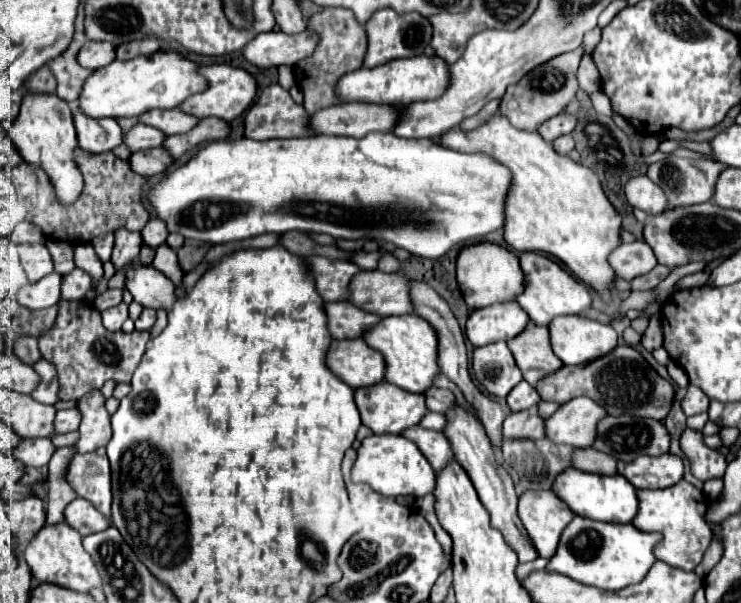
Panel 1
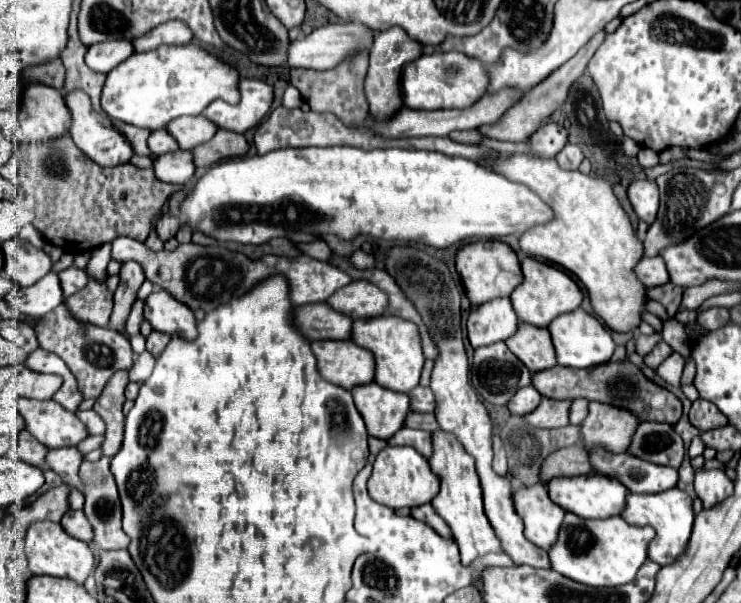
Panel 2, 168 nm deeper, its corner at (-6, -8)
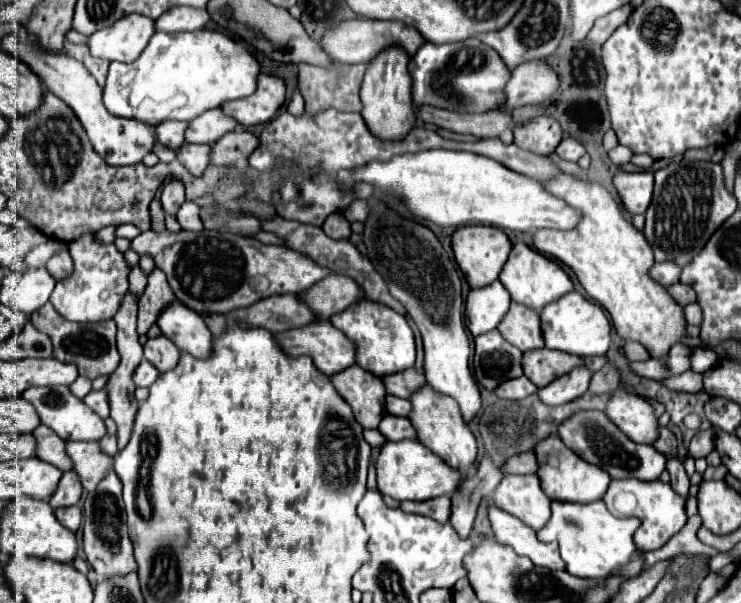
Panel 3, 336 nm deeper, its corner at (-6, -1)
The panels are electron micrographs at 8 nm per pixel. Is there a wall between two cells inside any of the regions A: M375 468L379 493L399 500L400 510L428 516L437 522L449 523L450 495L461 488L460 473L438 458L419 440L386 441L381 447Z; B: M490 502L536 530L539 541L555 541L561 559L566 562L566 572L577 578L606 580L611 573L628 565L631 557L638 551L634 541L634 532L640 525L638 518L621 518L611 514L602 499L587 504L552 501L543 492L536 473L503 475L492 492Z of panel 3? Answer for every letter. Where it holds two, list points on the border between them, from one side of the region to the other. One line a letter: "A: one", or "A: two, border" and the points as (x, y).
A: two, border (449, 496), (440, 494), (422, 501), (402, 500), (400, 502)
B: two, border (551, 500), (548, 520), (536, 531)

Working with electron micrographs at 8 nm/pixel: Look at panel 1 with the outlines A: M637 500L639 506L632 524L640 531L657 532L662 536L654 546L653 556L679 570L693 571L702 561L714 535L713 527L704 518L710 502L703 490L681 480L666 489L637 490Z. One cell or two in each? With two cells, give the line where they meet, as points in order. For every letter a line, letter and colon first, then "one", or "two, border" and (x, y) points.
A: one

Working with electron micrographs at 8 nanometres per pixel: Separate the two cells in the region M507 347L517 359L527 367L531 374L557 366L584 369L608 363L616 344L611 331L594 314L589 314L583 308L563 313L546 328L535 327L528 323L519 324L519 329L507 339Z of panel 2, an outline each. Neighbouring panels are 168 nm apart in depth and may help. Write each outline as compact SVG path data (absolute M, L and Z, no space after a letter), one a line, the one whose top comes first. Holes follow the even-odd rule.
M583 308L563 313L546 328L551 334L557 364L562 367L584 369L602 365L609 362L616 349L611 331L594 314L585 312Z
M522 322L506 344L509 351L520 359L531 374L557 366L555 349L547 328Z

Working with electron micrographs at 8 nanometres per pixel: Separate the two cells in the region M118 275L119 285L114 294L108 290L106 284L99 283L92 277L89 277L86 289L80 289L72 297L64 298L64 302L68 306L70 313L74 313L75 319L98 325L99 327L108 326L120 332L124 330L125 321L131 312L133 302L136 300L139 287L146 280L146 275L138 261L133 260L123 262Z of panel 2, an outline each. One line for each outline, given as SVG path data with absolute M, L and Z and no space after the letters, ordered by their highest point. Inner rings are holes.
M133 260L123 262L118 275L119 285L114 293L114 307L108 327L122 332L146 275L138 261Z
M89 277L86 289L80 289L72 297L64 298L70 313L74 313L75 319L107 327L114 307L114 294L112 294L106 284L95 281Z

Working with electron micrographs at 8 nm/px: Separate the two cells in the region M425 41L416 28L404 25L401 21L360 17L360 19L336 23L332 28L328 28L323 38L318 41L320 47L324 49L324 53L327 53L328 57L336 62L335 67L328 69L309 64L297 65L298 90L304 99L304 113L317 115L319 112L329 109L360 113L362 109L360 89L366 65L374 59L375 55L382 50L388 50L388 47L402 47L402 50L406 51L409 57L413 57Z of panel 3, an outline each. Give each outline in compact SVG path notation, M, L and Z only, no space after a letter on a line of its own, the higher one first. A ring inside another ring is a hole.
M360 17L360 19L336 23L335 26L326 30L326 34L319 39L318 43L324 49L324 53L327 53L328 57L331 57L332 61L338 65L368 65L376 54L382 50L388 50L388 47L402 47L402 50L406 51L409 57L413 57L425 41L416 28L404 25L401 21L384 21Z
M298 64L298 90L304 99L304 113L317 115L329 109L339 112L360 113L362 102L360 89L364 80L366 64L336 64L331 69Z

